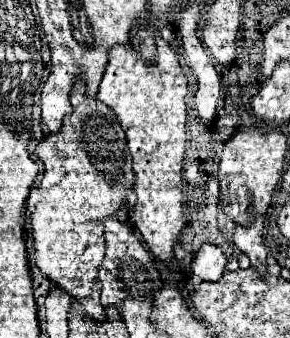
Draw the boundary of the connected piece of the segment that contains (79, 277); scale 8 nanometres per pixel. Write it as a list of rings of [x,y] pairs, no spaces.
[[[83,80],[75,82],[75,88],[71,92],[71,104],[73,112],[63,118],[61,130],[55,136],[45,136],[45,140],[41,140],[35,150],[45,166],[45,174],[39,184],[43,198],[33,214],[35,262],[53,286],[65,290],[73,300],[85,302],[85,308],[89,310],[89,316],[93,320],[103,320],[99,266],[105,258],[105,218],[115,216],[121,204],[133,192],[135,174],[131,168],[131,154],[127,148],[123,128],[119,126],[115,114],[111,114],[111,110],[101,104],[101,100],[85,98]]]

